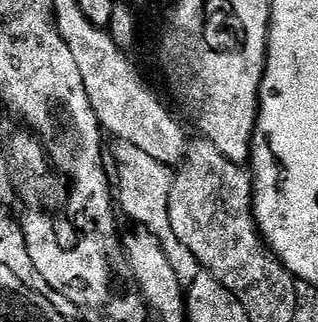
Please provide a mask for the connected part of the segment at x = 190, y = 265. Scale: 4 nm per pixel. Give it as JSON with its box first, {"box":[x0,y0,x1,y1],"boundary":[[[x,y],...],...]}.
{"box":[113,140,201,281],"boundary":[[[118,140],[115,145],[113,151],[117,167],[115,189],[117,203],[122,214],[124,211],[131,220],[135,221],[133,223],[136,226],[148,230],[158,238],[160,247],[166,252],[171,267],[176,270],[180,278],[190,281],[201,271],[201,266],[193,255],[193,251],[189,251],[189,247],[185,247],[185,243],[181,243],[181,239],[177,239],[177,235],[172,229],[172,223],[169,222],[167,203],[164,197],[165,193],[172,189],[174,181],[172,168],[161,161],[156,161],[154,157],[139,149],[137,145],[122,140]]]}

